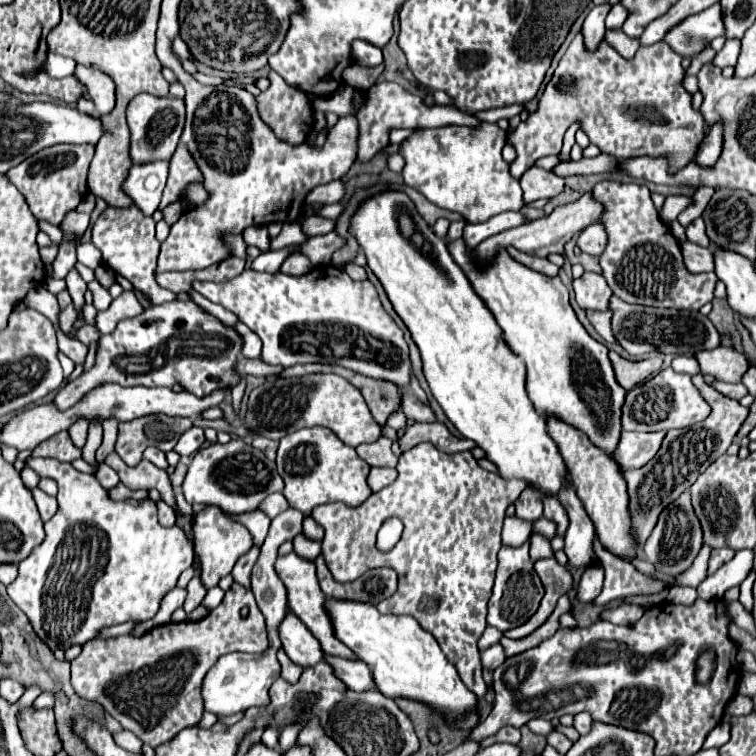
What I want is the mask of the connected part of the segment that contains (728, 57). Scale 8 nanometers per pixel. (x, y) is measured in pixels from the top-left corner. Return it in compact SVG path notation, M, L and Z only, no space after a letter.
M726 40L723 49L717 52L714 60L712 60L712 64L718 68L735 66L738 52L740 52L740 42L738 40Z

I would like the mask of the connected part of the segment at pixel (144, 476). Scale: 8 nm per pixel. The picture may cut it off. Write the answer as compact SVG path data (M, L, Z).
M112 452L106 456L106 464L110 468L116 470L116 474L120 476L120 482L130 488L130 490L160 490L162 494L162 500L172 506L174 510L178 508L176 506L176 494L174 494L174 486L170 482L170 476L166 470L158 470L152 462L148 460L142 460L138 466L128 466L122 462L122 458Z

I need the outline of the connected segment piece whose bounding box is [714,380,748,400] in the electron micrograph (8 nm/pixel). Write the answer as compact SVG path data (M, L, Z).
M716 382L714 384L714 388L720 392L720 394L724 394L724 396L730 396L730 398L736 398L736 400L740 400L742 396L746 396L748 394L748 390L746 390L746 386L740 382L740 384L726 384L726 382Z

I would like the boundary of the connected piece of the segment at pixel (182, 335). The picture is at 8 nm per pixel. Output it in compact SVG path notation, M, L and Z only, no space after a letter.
M176 300L162 306L152 306L136 318L122 320L114 332L100 338L94 368L74 382L62 386L56 392L54 406L66 410L92 388L106 382L148 388L172 386L180 382L184 390L190 390L196 396L206 396L216 388L238 384L240 374L234 372L234 364L240 348L242 344L238 334L224 326L218 318L206 314L194 302Z

